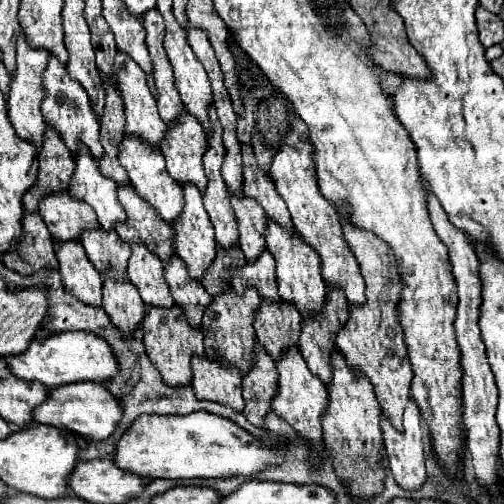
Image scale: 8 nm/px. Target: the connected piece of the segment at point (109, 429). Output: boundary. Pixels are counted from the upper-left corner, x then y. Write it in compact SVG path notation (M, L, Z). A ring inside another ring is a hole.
M76 383L74 387L58 387L58 391L52 389L50 403L42 403L42 407L34 411L36 421L60 429L70 429L92 441L108 439L118 427L122 415L120 401L106 389L106 385L100 383Z

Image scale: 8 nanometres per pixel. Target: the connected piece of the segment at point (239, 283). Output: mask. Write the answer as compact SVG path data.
M264 249L254 263L244 263L242 267L234 269L230 285L234 291L244 291L246 287L256 287L260 297L266 295L266 299L278 299L274 257L270 255L270 251Z

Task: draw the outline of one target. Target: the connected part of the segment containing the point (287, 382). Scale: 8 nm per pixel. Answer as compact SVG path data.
M296 345L282 349L276 365L278 365L278 393L272 399L272 409L282 419L286 419L300 437L308 439L312 445L316 445L320 449L322 425L318 423L318 415L322 415L322 407L326 407L326 385L322 383L320 377L310 373L310 369Z

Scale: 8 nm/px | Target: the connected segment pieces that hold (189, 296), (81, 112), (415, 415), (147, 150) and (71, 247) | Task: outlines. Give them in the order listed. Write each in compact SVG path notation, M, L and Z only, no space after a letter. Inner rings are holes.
M172 255L164 265L164 279L170 285L170 293L176 305L180 305L190 319L190 325L200 327L202 311L212 299L202 287L202 283L188 275L188 267L178 255Z
M50 55L50 59L48 59L48 67L42 75L42 87L44 87L42 115L44 115L46 123L50 123L56 131L62 133L62 139L64 139L64 143L68 143L66 147L72 153L74 153L74 147L78 147L78 139L82 139L82 143L86 143L86 147L90 147L90 153L98 159L98 155L102 155L102 145L98 143L98 119L94 115L88 93L84 91L84 87L78 81L74 81L68 75L66 65L58 63L56 55Z
M408 399L402 423L404 423L404 431L398 431L384 413L380 415L380 427L382 427L382 435L384 435L384 447L386 447L388 457L390 457L392 475L394 475L396 483L402 489L414 491L414 489L420 489L424 485L424 479L426 479L426 469L424 469L424 445L426 445L426 439L424 439L422 415L420 415L420 409L416 407L414 399Z
M124 133L122 139L120 139L120 147L118 147L118 161L128 171L130 183L134 185L134 189L138 191L138 195L146 197L146 201L158 211L158 215L162 219L166 219L166 223L170 223L174 219L174 215L178 215L182 211L182 187L166 171L164 159L162 159L162 153L160 153L158 147L152 147L140 135Z
M56 241L56 259L60 263L62 283L64 287L76 295L82 303L100 305L102 303L102 275L90 263L86 251L82 251L82 243Z

